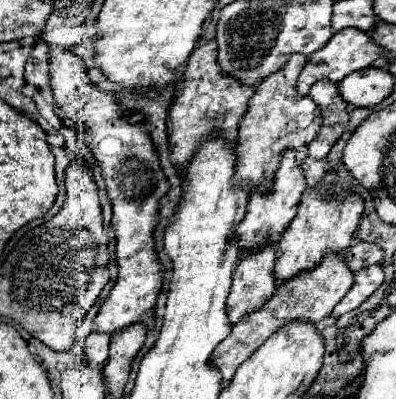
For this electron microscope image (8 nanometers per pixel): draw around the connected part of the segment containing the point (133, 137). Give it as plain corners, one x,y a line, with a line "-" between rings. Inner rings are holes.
59,47
51,49
51,87
57,107
77,126
85,125
93,133
83,135
83,141
91,147
93,157
101,167
107,197
113,207
119,275
93,321
95,331
113,335
133,323
139,323
157,301
163,281
163,267
155,253
153,229
159,221
159,199
169,191
169,183
161,171
159,157
147,129
143,125
127,123
125,113
115,103
113,93
99,91
91,83
83,61
73,51

